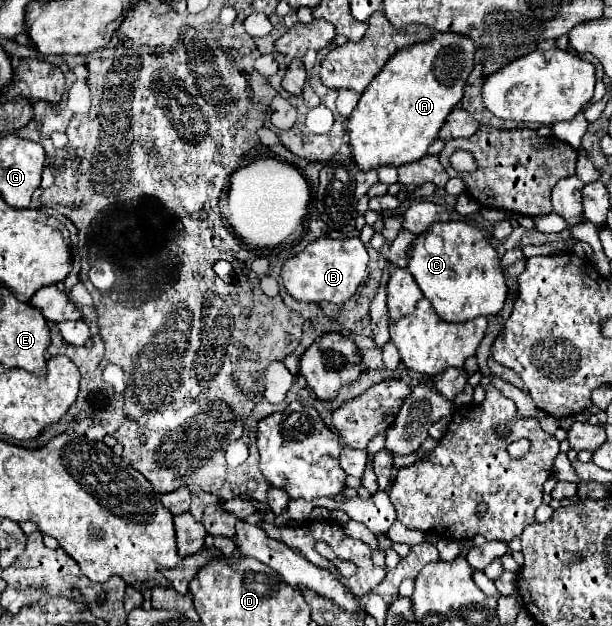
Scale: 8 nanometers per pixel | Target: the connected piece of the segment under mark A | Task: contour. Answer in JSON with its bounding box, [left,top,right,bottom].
[349,33,475,171]

